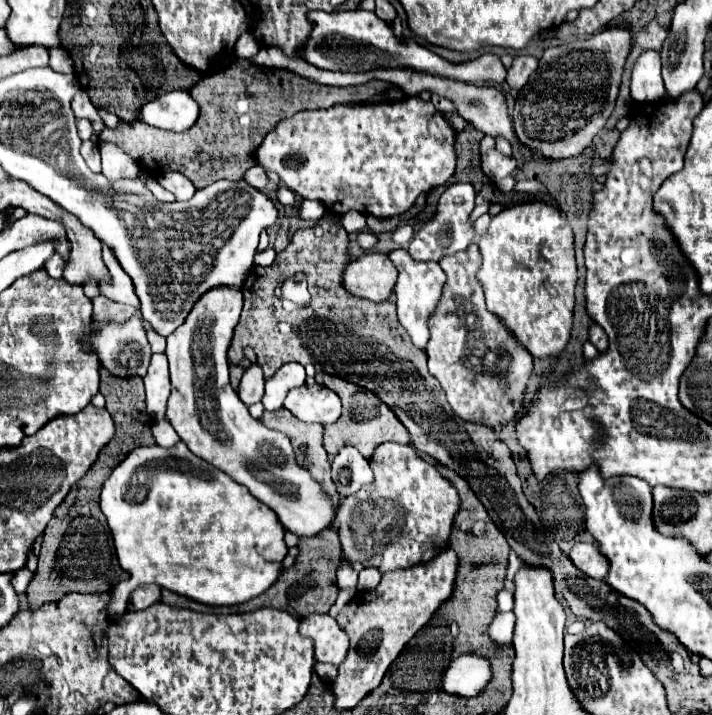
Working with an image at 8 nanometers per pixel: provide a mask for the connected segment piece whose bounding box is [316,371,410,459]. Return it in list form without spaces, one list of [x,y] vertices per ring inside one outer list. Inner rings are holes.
[[[316,373],[316,381],[324,387],[330,387],[332,391],[336,391],[342,399],[342,417],[334,423],[334,425],[326,425],[324,427],[324,449],[328,451],[328,455],[336,455],[342,447],[352,445],[356,447],[366,459],[374,453],[374,449],[380,443],[386,441],[398,441],[398,443],[408,443],[410,435],[408,429],[400,423],[400,419],[396,419],[394,411],[384,405],[378,395],[374,395],[372,391],[366,391],[362,387],[356,387],[354,383],[340,379],[336,375],[328,375],[328,373]]]

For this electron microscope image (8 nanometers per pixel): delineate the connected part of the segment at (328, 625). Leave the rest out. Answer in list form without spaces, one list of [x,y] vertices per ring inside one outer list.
[[[308,615],[300,623],[300,635],[314,641],[314,659],[340,667],[348,655],[348,637],[330,615]]]

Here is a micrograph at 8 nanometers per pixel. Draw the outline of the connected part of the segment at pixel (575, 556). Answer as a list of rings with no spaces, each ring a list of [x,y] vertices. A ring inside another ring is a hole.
[[[576,543],[570,549],[570,561],[592,579],[606,579],[608,575],[608,559],[592,543]]]

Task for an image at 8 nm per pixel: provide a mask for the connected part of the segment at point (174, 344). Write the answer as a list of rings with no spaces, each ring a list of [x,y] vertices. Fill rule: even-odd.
[[[212,287],[212,291],[206,291],[196,301],[184,325],[168,335],[166,355],[170,363],[172,395],[168,399],[166,419],[196,457],[244,485],[258,501],[278,515],[288,531],[306,537],[316,535],[334,521],[330,499],[310,479],[308,471],[296,465],[290,439],[252,419],[248,407],[230,387],[226,351],[240,311],[242,291],[238,287]],[[302,475],[306,483],[298,485],[296,477]]]

